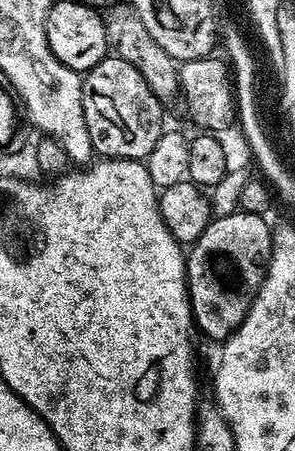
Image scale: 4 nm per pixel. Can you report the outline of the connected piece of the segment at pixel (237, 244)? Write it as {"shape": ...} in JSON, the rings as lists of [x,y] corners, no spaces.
{"shape":[[[235,210],[229,216],[221,216],[212,218],[211,224],[205,229],[205,233],[201,233],[201,237],[197,237],[197,241],[190,244],[189,250],[186,252],[187,260],[187,292],[189,293],[189,301],[191,302],[191,317],[196,328],[199,327],[211,339],[222,341],[228,339],[237,328],[241,325],[241,321],[245,321],[245,317],[249,313],[249,309],[253,305],[256,295],[259,294],[259,287],[263,283],[263,277],[267,273],[267,262],[271,260],[271,233],[273,230],[272,224],[267,224],[268,220],[261,215],[253,213],[245,213],[241,210]]]}

